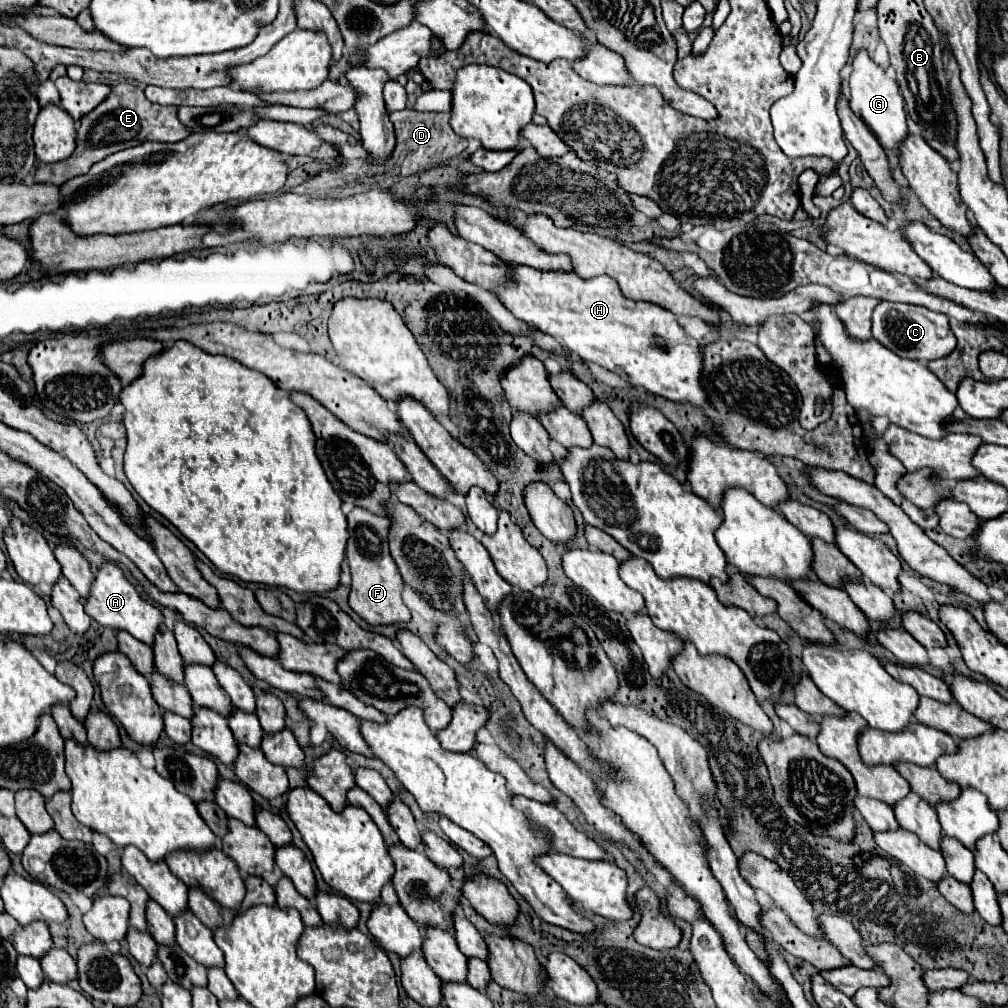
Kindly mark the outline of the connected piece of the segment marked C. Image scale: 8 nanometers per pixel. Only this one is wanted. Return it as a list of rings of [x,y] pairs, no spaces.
[[[881,301],[873,311],[873,339],[891,349],[899,357],[917,359],[917,361],[933,361],[953,353],[955,335],[949,329],[949,319],[941,313],[931,313],[929,309],[919,309],[917,305],[891,303]]]

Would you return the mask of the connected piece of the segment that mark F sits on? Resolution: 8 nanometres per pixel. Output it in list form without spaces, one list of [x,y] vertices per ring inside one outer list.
[[[355,507],[349,515],[349,543],[347,543],[347,561],[351,567],[351,593],[349,605],[351,609],[369,625],[399,625],[409,623],[411,613],[401,599],[403,579],[389,555],[387,545],[387,517],[373,515],[361,507]]]

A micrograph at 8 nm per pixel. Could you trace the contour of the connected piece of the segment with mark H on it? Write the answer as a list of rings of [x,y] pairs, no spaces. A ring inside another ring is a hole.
[[[513,265],[513,289],[497,289],[501,303],[527,325],[537,327],[563,343],[585,363],[601,365],[617,373],[633,387],[675,403],[709,407],[701,385],[703,349],[677,323],[675,315],[649,301],[627,299],[619,285],[605,275],[581,279],[575,273],[539,273],[525,265]]]

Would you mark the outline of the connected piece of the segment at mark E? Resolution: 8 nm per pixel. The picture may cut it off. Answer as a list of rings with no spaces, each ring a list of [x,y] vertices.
[[[115,81],[111,83],[111,93],[107,95],[107,99],[95,107],[87,117],[83,117],[83,121],[79,123],[77,129],[77,149],[71,155],[71,159],[67,161],[59,161],[59,163],[51,163],[51,165],[39,165],[37,167],[37,175],[35,181],[37,183],[55,183],[55,185],[63,185],[65,181],[85,175],[95,163],[99,163],[101,159],[141,145],[145,139],[159,139],[159,141],[167,141],[167,143],[175,143],[179,139],[185,139],[191,133],[189,127],[185,127],[179,119],[177,119],[177,107],[175,105],[155,105],[151,103],[145,93],[135,87],[133,83],[127,81]]]

